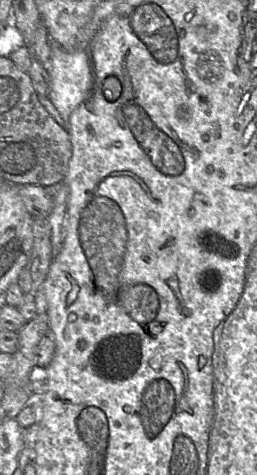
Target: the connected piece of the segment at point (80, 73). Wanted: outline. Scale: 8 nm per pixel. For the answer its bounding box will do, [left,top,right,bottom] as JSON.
[46,41,91,126]

